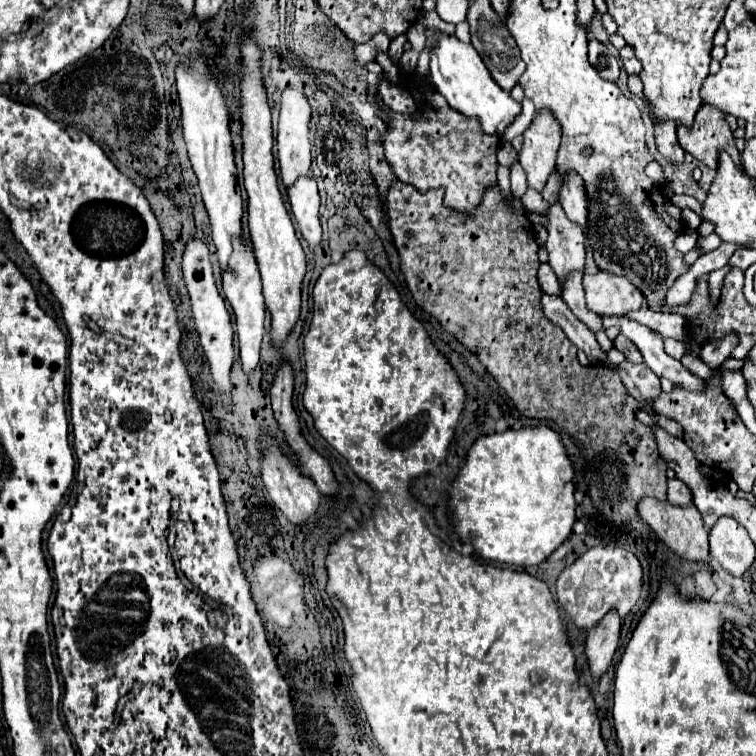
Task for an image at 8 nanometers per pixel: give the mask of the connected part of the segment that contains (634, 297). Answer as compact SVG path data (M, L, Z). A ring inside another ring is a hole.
M610 272L584 274L586 306L600 316L620 316L638 310L644 304L642 294L626 276L612 276Z

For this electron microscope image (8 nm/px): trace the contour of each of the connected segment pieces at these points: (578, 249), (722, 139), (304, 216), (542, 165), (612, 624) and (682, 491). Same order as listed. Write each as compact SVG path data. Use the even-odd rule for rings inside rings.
M559 202L552 204L550 210L546 212L548 218L548 240L544 248L548 250L548 264L558 276L558 282L562 286L562 280L570 276L570 272L584 272L584 232L580 226L570 222L566 218Z
M702 104L690 130L678 126L678 140L686 152L700 158L712 170L718 168L720 152L728 152L734 164L742 168L740 152L734 146L734 136L724 120L724 112L720 112L714 106Z
M304 176L294 182L294 186L288 188L288 198L292 206L292 214L298 222L298 228L308 242L310 248L320 246L322 242L322 226L320 226L320 194L318 186L312 178Z
M542 110L540 116L524 132L524 146L520 150L520 164L528 178L528 188L542 192L548 176L554 172L556 152L560 146L560 124L552 118L548 110Z
M614 610L606 614L606 618L588 632L586 658L590 674L596 680L600 680L610 668L614 652L618 648L618 638L620 638L620 618Z
M680 478L668 480L668 502L670 504L678 504L678 506L694 504L694 496L692 496L690 486Z

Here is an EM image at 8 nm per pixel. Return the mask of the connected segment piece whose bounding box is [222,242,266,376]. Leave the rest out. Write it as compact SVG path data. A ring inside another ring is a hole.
M234 242L234 254L230 258L230 270L222 276L224 282L224 294L234 310L236 316L236 330L238 330L238 340L240 340L240 358L242 358L242 368L244 372L250 376L254 372L254 368L258 366L260 360L260 344L264 338L264 312L266 312L266 304L264 304L264 294L262 294L262 282L260 282L260 272L256 266L256 258L254 252L248 244L242 242Z

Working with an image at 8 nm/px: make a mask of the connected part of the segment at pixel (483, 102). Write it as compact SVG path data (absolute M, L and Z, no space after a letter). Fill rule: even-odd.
M428 30L428 34L436 40L436 46L430 50L430 78L436 90L448 100L454 110L466 116L478 116L486 134L502 136L504 128L514 122L522 106L492 80L488 68L472 44L464 44L456 36L450 36L442 30Z

